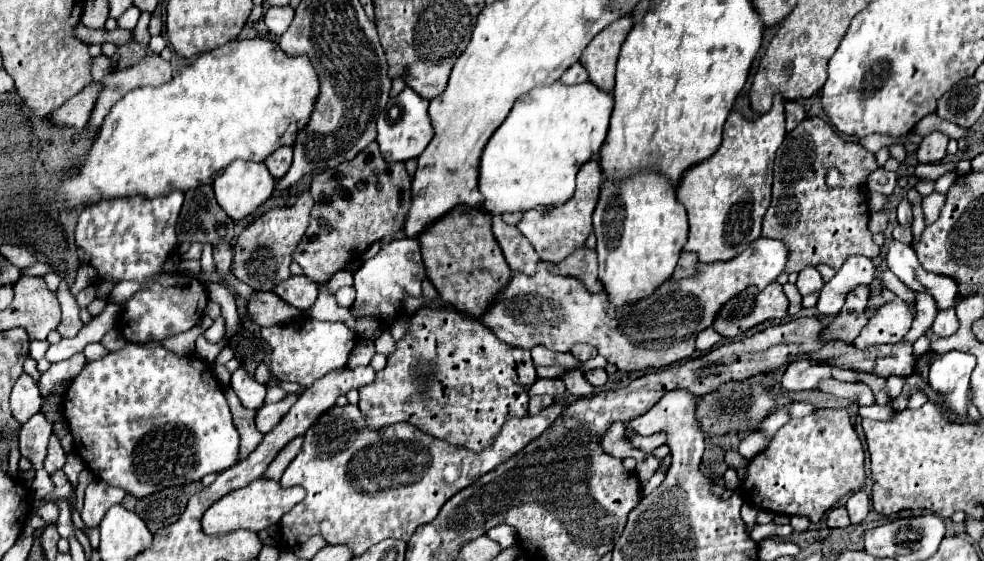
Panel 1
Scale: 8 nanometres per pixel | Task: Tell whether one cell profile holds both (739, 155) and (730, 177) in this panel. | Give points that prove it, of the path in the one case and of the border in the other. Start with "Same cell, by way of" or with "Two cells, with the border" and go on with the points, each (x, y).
Same cell, by way of (736, 165)

